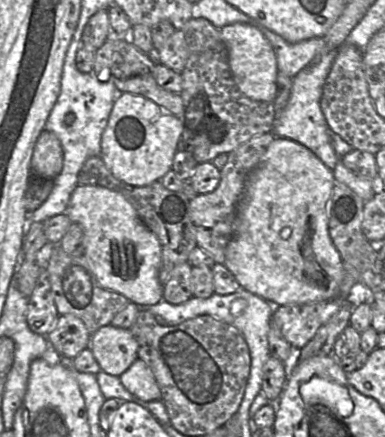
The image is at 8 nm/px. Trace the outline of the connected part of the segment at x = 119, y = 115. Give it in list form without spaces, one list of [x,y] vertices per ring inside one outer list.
[[[123,93],[102,135],[101,157],[117,179],[136,187],[147,186],[172,170],[182,132],[182,121],[169,110],[141,95]]]

